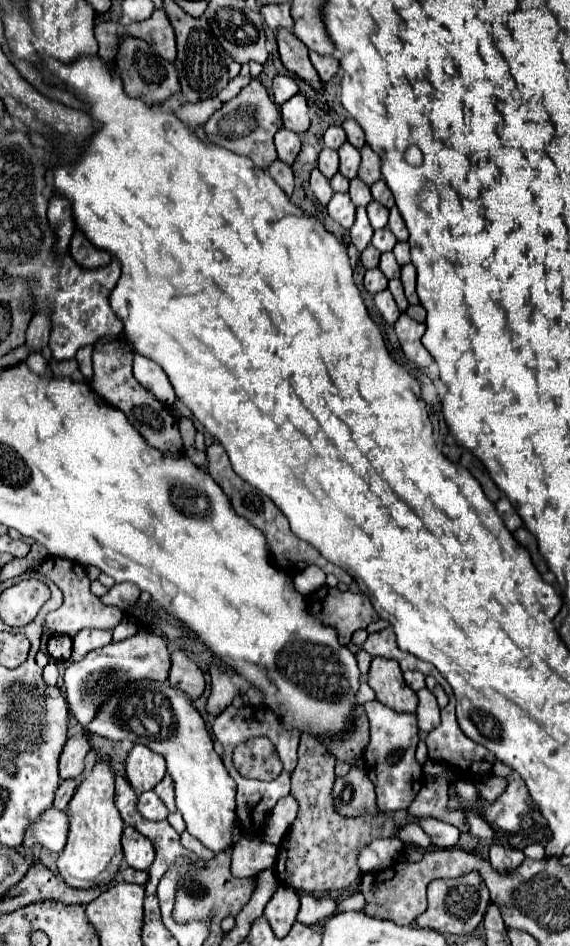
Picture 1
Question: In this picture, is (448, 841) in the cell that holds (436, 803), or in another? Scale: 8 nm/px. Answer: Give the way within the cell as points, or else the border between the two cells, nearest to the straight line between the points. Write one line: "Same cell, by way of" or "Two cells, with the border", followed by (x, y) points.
Two cells, with the border (417, 818), (435, 817), (436, 819), (441, 819), (443, 822), (455, 825), (457, 828), (459, 828), (459, 830), (461, 830), (461, 832)

